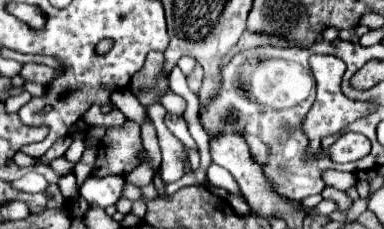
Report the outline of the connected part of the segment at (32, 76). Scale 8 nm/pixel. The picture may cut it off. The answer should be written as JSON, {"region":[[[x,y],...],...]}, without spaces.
{"region":[[[25,64],[19,76],[23,76],[29,82],[39,82],[39,84],[47,86],[47,84],[51,84],[51,80],[55,80],[57,70],[43,66],[43,64]]]}

